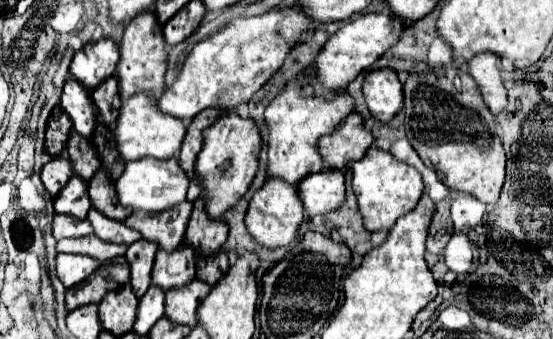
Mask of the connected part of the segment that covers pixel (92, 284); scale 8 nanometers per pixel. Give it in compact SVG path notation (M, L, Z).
M116 257L112 261L106 261L96 269L96 273L92 273L92 277L68 289L66 293L68 311L90 303L98 305L108 291L118 289L128 281L130 281L130 265L126 257Z

